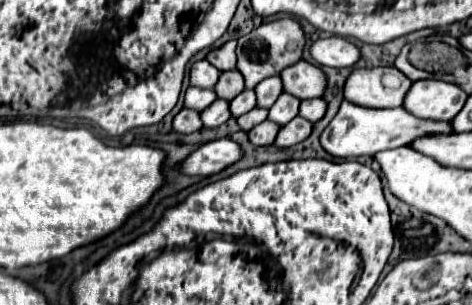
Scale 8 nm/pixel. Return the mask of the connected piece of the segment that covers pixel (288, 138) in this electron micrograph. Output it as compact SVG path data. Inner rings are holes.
M294 117L290 123L280 127L274 145L276 147L292 147L292 145L304 141L310 133L312 133L312 123L302 117Z

